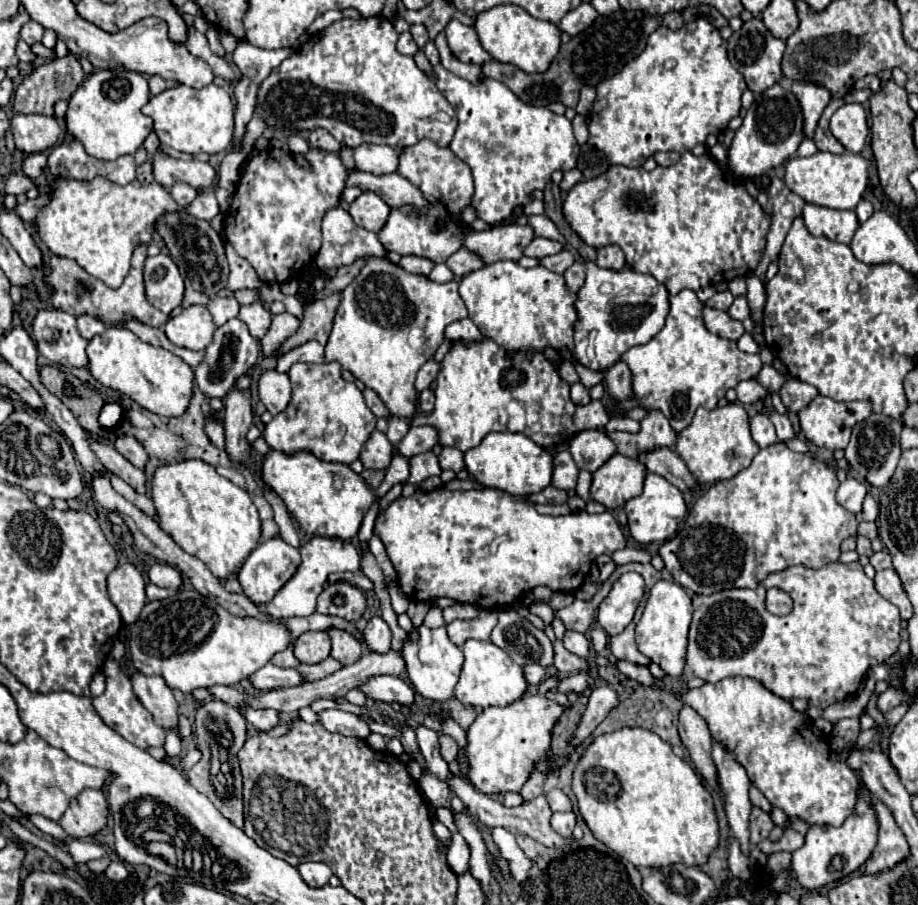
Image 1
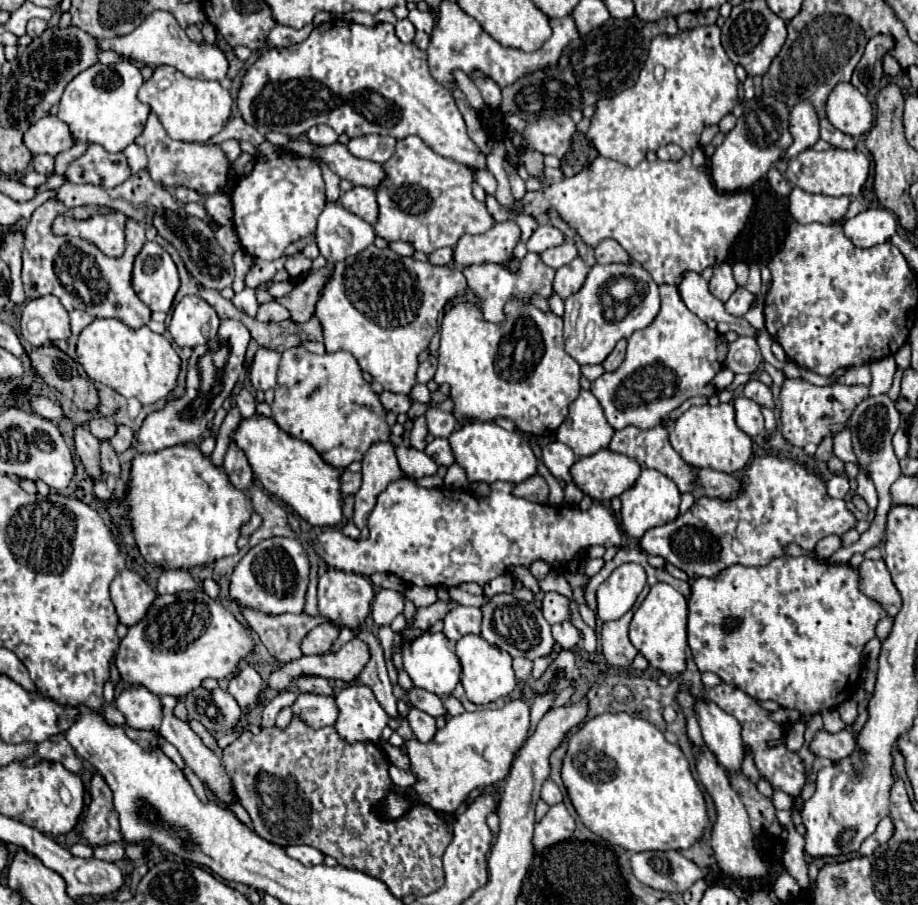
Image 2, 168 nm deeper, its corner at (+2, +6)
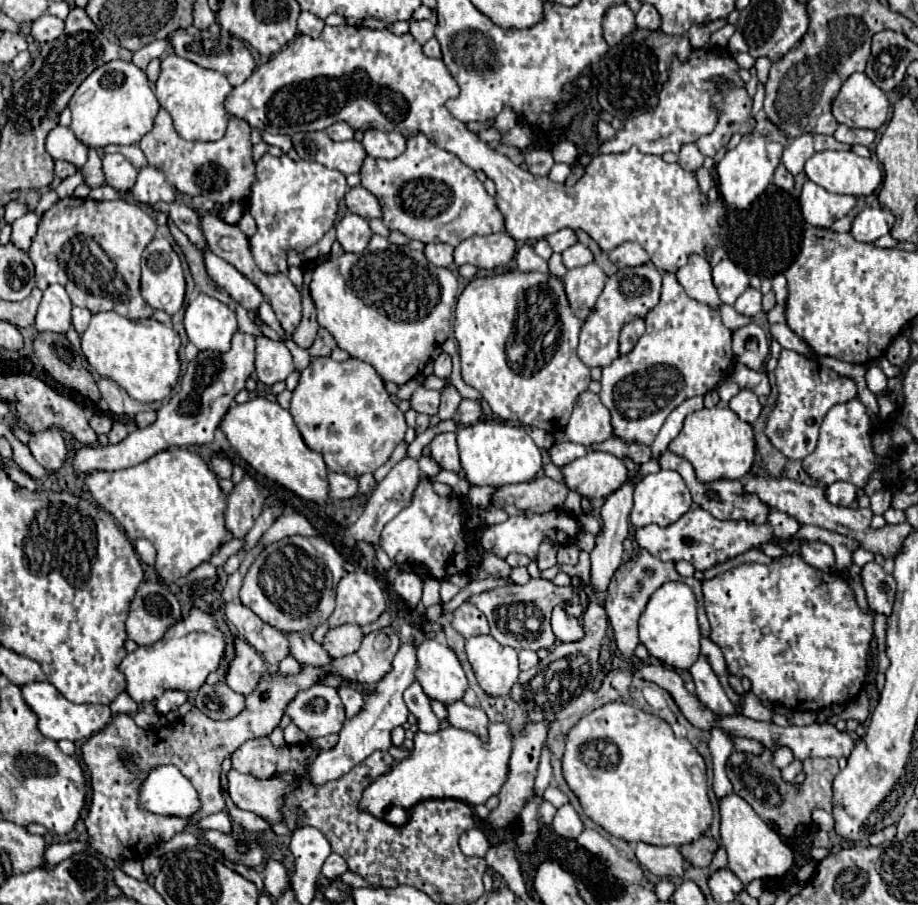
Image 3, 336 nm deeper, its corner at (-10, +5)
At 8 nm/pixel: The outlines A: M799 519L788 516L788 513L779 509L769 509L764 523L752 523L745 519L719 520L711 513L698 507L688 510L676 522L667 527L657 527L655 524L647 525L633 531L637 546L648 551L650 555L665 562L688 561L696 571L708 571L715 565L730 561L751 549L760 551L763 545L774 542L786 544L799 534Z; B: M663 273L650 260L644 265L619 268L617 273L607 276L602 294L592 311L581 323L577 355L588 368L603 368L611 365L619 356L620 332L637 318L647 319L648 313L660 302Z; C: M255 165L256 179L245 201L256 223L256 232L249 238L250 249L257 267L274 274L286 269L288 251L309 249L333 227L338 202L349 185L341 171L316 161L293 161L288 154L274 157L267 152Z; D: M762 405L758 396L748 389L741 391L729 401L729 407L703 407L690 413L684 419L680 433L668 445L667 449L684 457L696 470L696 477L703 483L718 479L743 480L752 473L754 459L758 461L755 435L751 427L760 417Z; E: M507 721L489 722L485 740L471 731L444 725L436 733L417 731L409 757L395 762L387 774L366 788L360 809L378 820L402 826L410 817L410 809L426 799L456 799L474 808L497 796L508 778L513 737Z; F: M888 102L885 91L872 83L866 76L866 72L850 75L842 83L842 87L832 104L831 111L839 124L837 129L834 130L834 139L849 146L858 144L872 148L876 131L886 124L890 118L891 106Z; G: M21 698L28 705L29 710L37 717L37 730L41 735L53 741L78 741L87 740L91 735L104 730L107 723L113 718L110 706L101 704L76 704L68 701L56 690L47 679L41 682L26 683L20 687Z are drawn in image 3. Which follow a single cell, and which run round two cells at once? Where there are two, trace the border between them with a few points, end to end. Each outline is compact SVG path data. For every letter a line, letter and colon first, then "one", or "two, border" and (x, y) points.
A: one
B: one
C: one
D: two, border (728, 408), (741, 420), (750, 425)
E: one
F: two, border (839, 124), (867, 128), (875, 132)
G: one

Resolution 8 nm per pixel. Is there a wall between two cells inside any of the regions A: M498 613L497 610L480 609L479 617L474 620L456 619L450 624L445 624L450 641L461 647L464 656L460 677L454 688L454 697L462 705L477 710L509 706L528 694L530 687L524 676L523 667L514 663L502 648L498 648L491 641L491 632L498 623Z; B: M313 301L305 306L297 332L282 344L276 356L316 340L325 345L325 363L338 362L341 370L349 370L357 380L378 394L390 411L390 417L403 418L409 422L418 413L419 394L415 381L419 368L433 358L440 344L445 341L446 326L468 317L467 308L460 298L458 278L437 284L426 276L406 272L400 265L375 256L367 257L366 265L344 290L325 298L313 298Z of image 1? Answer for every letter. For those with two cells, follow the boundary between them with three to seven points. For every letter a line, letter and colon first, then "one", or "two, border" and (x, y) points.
A: two, border (490, 641), (471, 638), (461, 647)
B: two, border (341, 291), (341, 300), (335, 311), (325, 345)

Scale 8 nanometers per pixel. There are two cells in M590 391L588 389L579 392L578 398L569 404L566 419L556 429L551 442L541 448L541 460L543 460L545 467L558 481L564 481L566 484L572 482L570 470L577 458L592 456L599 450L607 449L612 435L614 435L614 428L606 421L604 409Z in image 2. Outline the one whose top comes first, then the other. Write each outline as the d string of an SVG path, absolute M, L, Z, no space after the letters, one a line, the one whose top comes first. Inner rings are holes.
M581 390L568 406L568 414L553 434L553 439L566 444L577 458L592 456L607 449L614 435L604 409L591 390Z
M552 439L541 450L541 460L543 460L543 464L545 464L545 467L548 468L551 474L558 481L564 481L566 484L572 482L570 470L572 464L577 460L577 456L574 455L572 449L566 444Z

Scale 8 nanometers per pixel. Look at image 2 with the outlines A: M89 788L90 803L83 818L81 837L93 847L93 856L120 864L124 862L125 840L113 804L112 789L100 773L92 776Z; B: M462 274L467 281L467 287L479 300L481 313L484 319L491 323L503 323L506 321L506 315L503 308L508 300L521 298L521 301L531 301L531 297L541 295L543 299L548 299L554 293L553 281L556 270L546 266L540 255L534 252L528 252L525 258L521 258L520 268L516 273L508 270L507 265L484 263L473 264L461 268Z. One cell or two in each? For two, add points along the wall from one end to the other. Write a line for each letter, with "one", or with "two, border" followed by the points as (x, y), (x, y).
A: two, border (124, 844), (122, 842), (113, 842), (93, 847)
B: one

